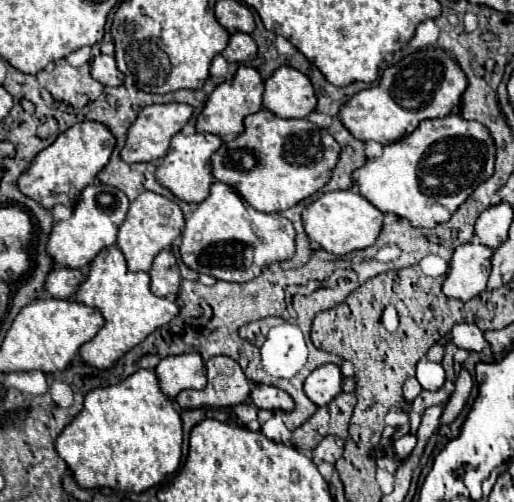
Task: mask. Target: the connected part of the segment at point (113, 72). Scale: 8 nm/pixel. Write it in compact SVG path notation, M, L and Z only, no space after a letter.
M99 54L93 58L91 76L105 86L119 86L123 82L123 74L115 66L115 58L107 54Z

